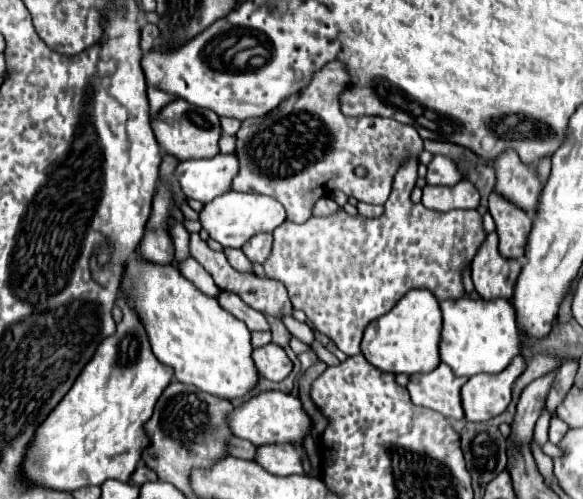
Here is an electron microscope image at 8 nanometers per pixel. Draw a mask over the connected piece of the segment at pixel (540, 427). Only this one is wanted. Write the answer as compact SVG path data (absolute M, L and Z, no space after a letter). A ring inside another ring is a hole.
M542 410L542 416L536 422L534 428L534 442L542 448L548 442L548 424L550 424L550 414L546 410Z

